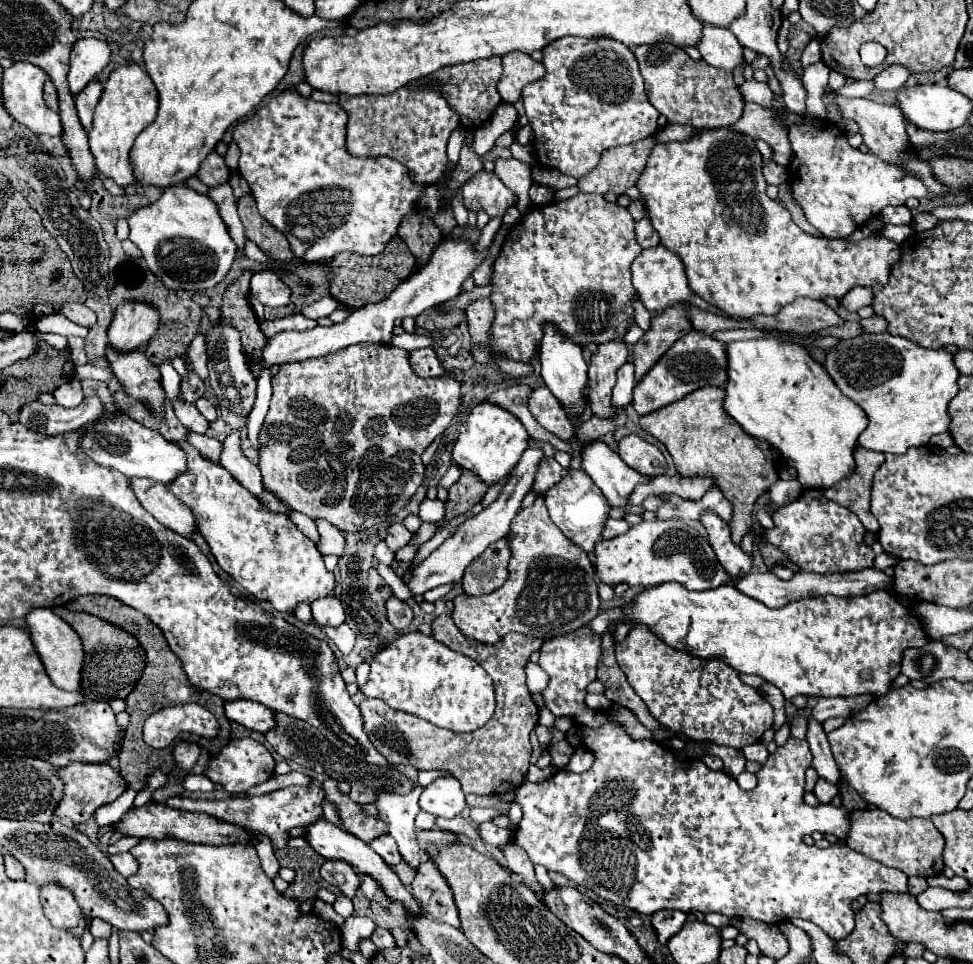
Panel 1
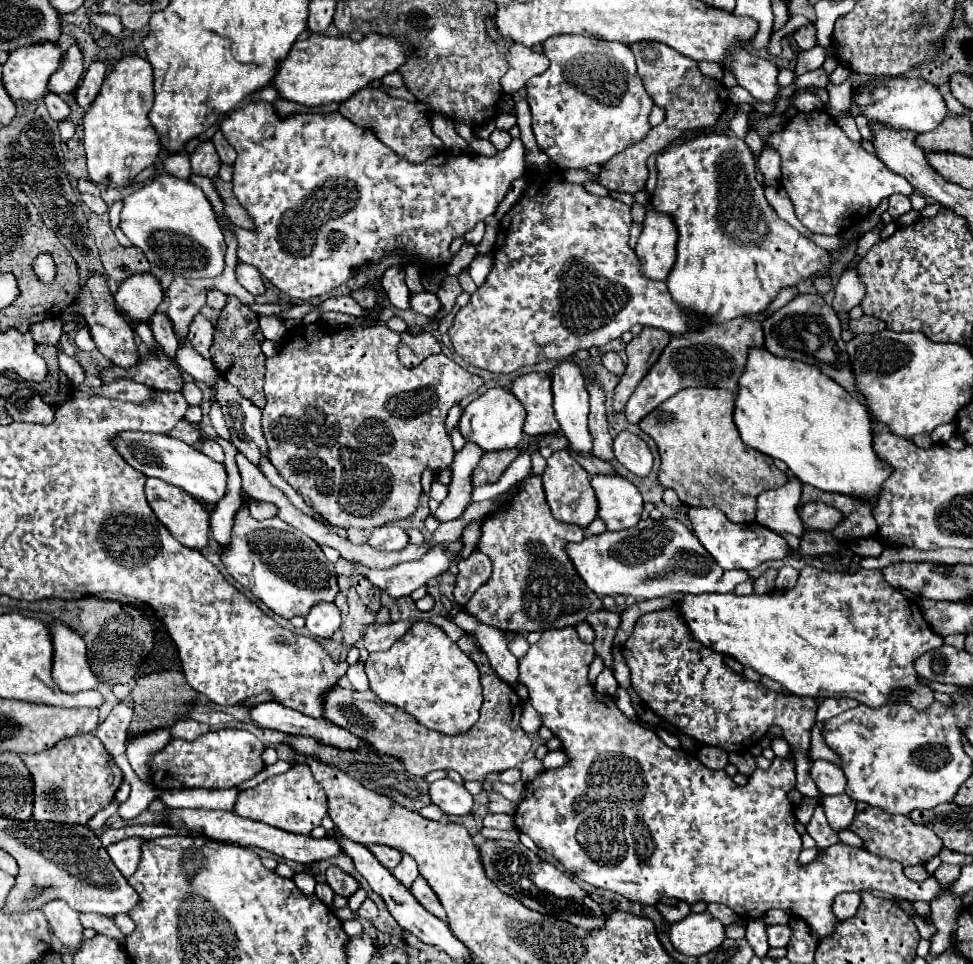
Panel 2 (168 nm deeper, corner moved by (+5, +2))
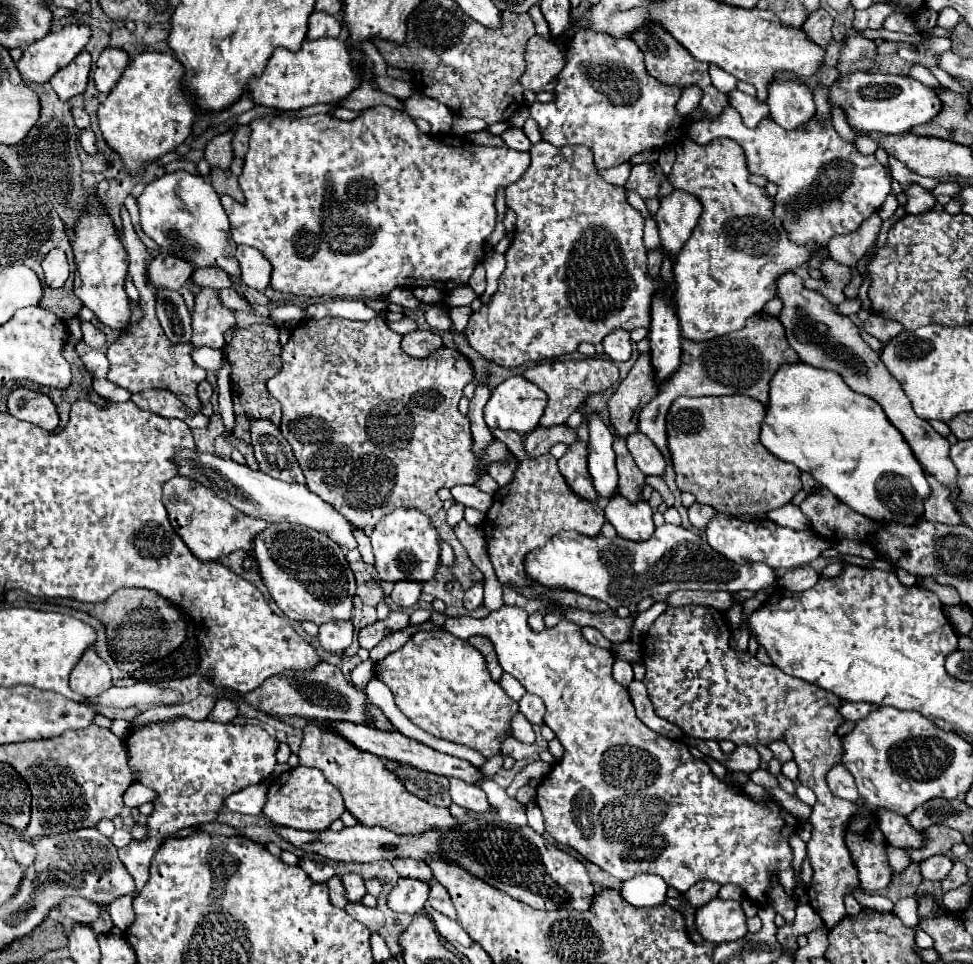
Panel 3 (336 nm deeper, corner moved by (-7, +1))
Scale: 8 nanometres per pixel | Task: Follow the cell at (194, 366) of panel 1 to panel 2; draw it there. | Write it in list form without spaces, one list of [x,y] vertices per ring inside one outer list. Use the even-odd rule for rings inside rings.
[[[196,314],[190,324],[188,338],[204,358],[210,358],[208,348],[212,346],[212,336],[214,336],[214,324],[204,314]]]

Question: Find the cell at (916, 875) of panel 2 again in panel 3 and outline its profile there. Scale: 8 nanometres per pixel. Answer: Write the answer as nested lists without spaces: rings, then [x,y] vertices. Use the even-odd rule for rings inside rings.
[[[934,855],[920,863],[920,875],[926,881],[942,881],[952,869],[952,859],[948,855]]]

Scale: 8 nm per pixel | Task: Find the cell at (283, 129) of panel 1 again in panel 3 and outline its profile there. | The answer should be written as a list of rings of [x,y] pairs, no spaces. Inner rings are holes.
[[[386,105],[366,109],[354,121],[340,121],[334,115],[312,115],[312,117],[264,117],[250,121],[250,149],[244,159],[244,171],[238,177],[244,191],[246,203],[240,205],[234,199],[222,195],[222,207],[230,221],[230,235],[236,243],[258,249],[272,263],[270,287],[276,291],[304,295],[304,297],[378,297],[390,293],[394,287],[428,287],[434,285],[440,291],[452,291],[458,285],[466,285],[478,257],[482,257],[482,245],[496,225],[494,199],[500,187],[510,181],[518,181],[528,169],[528,153],[514,151],[508,147],[482,147],[474,145],[466,137],[448,137],[448,145],[424,135],[416,129],[406,113],[394,111]]]

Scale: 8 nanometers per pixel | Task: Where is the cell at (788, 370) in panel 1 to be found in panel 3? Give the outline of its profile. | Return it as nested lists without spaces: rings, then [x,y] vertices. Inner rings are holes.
[[[806,363],[780,365],[780,369],[774,373],[770,381],[770,401],[762,419],[760,441],[778,459],[794,463],[800,471],[810,473],[842,503],[846,503],[860,515],[880,523],[916,523],[924,511],[922,501],[930,495],[924,471],[916,461],[912,449],[904,441],[902,433],[888,421],[882,407],[876,401],[872,401],[866,395],[854,393],[836,371],[814,369]]]

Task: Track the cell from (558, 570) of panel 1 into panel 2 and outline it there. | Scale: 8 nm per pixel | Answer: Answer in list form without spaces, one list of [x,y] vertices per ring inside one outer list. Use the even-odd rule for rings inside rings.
[[[528,474],[512,498],[482,520],[478,550],[492,560],[492,576],[474,592],[464,608],[484,624],[522,634],[582,622],[588,614],[602,608],[602,600],[584,588],[584,582],[568,564],[568,556],[564,556],[564,544],[580,542],[584,536],[582,526],[564,524],[552,516],[542,478]]]

